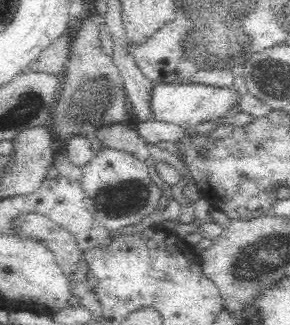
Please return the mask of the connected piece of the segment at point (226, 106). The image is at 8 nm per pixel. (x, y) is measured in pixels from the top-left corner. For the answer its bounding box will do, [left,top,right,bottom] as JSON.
[152,83,242,129]

